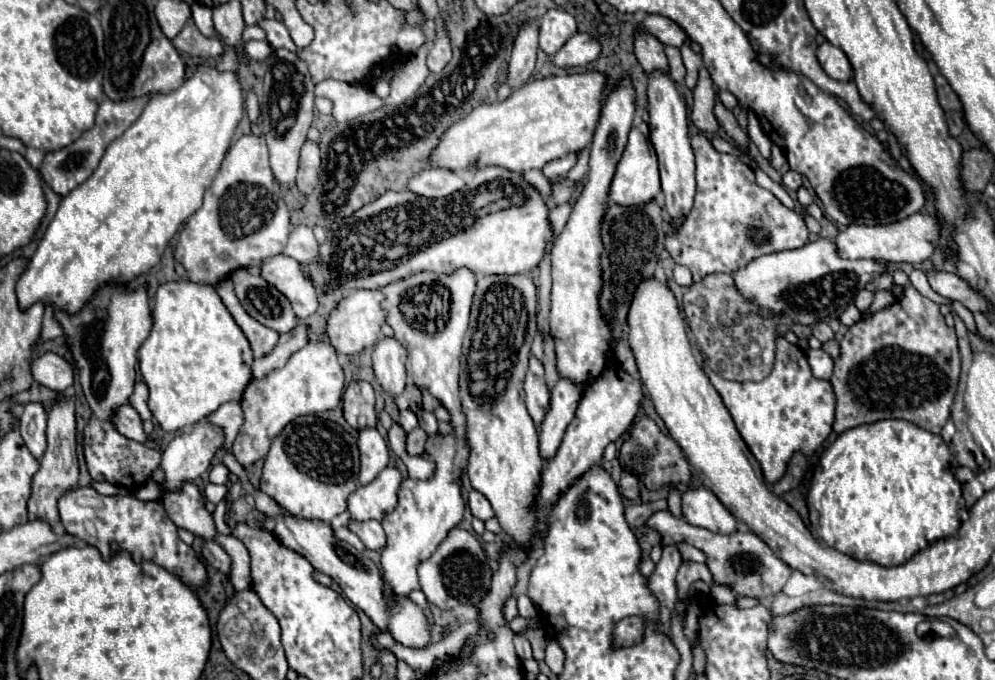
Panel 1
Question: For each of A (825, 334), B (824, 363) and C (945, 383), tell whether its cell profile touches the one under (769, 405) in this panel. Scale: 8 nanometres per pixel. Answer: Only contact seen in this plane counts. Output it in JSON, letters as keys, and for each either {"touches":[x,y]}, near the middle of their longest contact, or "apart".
{"A":"apart","B":{"touches":[811,369]},"C":{"touches":[834,403]}}

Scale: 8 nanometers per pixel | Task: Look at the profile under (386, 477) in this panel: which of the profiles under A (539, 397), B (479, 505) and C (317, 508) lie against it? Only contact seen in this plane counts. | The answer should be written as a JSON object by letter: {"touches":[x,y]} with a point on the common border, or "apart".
{"A":"apart","B":"apart","C":{"touches":[347,499]}}

